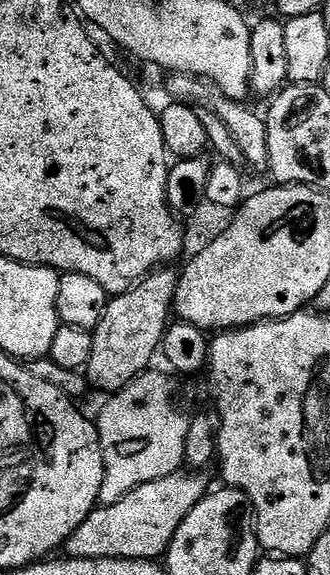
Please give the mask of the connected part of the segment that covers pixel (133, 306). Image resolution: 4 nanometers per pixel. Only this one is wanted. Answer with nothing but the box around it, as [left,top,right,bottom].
[86,268,178,396]

